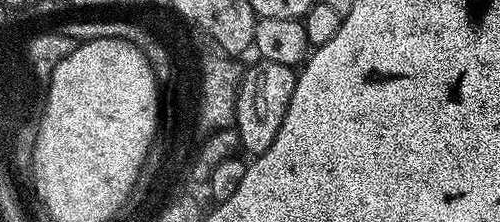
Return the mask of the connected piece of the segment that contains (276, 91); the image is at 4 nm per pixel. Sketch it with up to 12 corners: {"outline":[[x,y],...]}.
{"outline":[[292,67],[243,72],[234,129],[249,156],[266,153],[294,97]]}

